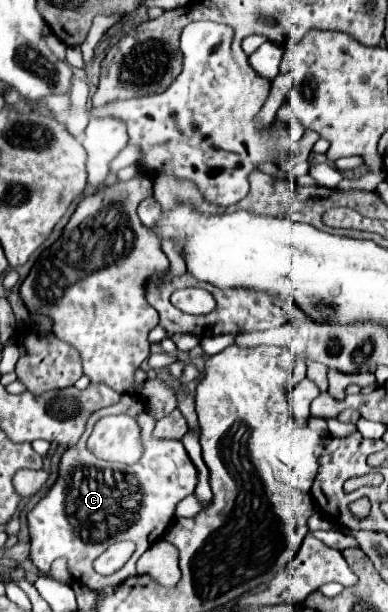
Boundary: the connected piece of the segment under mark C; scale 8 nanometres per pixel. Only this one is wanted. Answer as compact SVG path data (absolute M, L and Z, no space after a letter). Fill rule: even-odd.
M123 394L115 406L101 408L91 414L79 442L63 452L59 462L59 478L45 494L45 498L41 498L27 514L31 538L29 558L39 568L39 572L47 574L53 560L67 558L73 578L95 592L111 584L121 584L129 576L137 574L135 562L153 542L163 538L165 530L173 522L177 502L193 494L197 486L197 468L193 466L183 444L179 440L153 440L153 428L155 420L145 410L143 400L131 394ZM107 414L129 414L141 426L143 456L133 466L103 462L93 454L87 454L85 442L93 430L93 424ZM119 540L135 542L135 554L115 574L97 574L93 570L93 560L105 552L107 546Z

